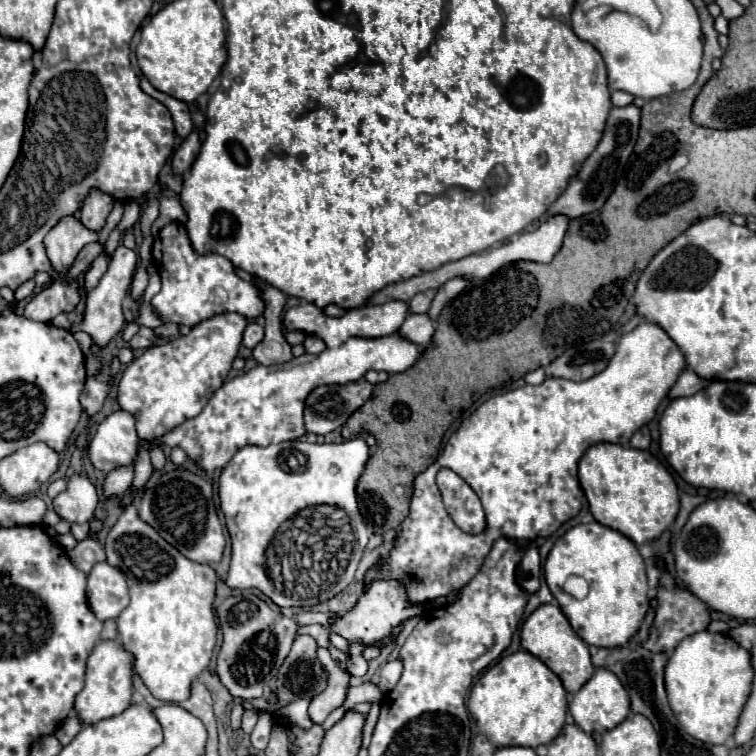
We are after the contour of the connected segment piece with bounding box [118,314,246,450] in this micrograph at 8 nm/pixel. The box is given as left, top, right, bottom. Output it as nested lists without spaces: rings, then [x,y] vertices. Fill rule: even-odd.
[[[220,314],[194,326],[188,336],[148,348],[128,364],[118,384],[118,404],[136,418],[138,438],[146,442],[148,450],[152,450],[154,442],[160,442],[164,434],[202,412],[214,390],[218,390],[228,376],[244,328],[244,316]]]

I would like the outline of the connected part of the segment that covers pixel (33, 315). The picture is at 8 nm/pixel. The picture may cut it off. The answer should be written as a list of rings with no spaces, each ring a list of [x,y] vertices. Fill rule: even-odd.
[[[52,282],[46,290],[36,292],[24,308],[24,316],[36,322],[50,322],[60,312],[70,312],[80,300],[78,284]]]

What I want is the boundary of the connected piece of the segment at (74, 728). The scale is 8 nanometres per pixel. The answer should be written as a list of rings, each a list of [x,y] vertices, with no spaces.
[[[72,712],[58,728],[56,728],[56,736],[58,736],[58,740],[60,740],[60,744],[62,746],[66,746],[66,744],[70,744],[70,740],[82,730],[84,726],[80,724],[80,720],[78,720],[78,716]]]

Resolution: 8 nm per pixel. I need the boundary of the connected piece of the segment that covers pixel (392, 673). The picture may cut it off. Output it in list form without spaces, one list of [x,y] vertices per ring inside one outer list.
[[[390,660],[382,666],[380,670],[380,682],[378,682],[378,690],[382,694],[388,694],[400,680],[402,676],[402,660]]]

